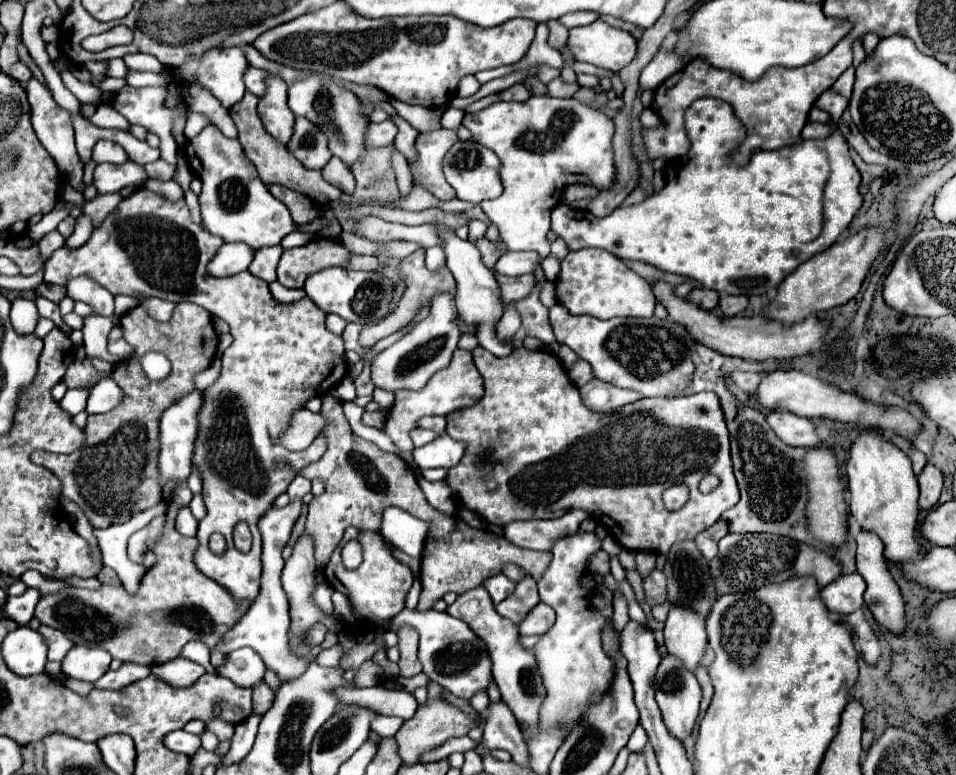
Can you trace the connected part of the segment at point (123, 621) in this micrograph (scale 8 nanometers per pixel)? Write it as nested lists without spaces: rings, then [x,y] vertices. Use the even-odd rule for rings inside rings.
[[[181,482],[173,490],[167,504],[165,530],[151,546],[157,564],[145,572],[135,594],[129,594],[121,584],[101,584],[97,590],[69,586],[61,590],[61,594],[47,594],[39,600],[35,608],[39,622],[71,636],[69,640],[73,644],[103,648],[121,662],[145,666],[165,664],[177,658],[189,640],[201,640],[209,648],[215,648],[219,638],[239,622],[249,604],[239,604],[223,586],[195,568],[193,552],[197,548],[197,538],[185,538],[175,530],[175,516],[191,498],[193,494],[187,482]]]

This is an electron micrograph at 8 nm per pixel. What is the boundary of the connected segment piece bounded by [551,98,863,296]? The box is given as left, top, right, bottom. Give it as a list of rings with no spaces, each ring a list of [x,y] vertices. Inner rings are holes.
[[[701,98],[701,100],[695,100],[687,112],[685,112],[685,132],[687,132],[687,138],[691,142],[691,148],[687,152],[687,156],[683,158],[675,158],[675,160],[669,160],[665,164],[665,170],[663,174],[667,174],[667,182],[665,186],[647,196],[643,202],[639,204],[633,204],[633,206],[619,206],[615,208],[609,216],[605,218],[597,218],[593,214],[589,214],[587,210],[573,210],[569,208],[567,204],[559,204],[553,214],[551,214],[551,222],[553,222],[553,232],[565,240],[567,248],[569,250],[581,250],[581,248],[589,248],[589,246],[597,246],[597,248],[605,248],[609,252],[613,252],[615,256],[623,258],[623,260],[639,260],[639,262],[645,262],[645,264],[651,264],[663,272],[671,272],[671,274],[681,274],[681,276],[687,276],[687,278],[693,278],[697,282],[701,282],[705,288],[711,288],[711,290],[717,290],[717,292],[727,292],[727,294],[765,294],[769,288],[777,288],[783,278],[789,274],[789,268],[797,268],[801,262],[807,262],[809,258],[813,258],[813,254],[829,248],[839,234],[843,234],[847,230],[847,226],[851,224],[855,212],[861,208],[861,194],[859,194],[859,182],[861,182],[861,176],[849,156],[849,146],[845,142],[845,138],[839,134],[839,132],[833,132],[829,138],[825,140],[803,140],[801,144],[797,146],[785,146],[785,148],[779,148],[779,150],[759,150],[751,156],[751,160],[745,164],[745,166],[737,166],[733,160],[731,160],[731,152],[735,150],[745,139],[746,130],[741,124],[739,119],[735,116],[732,107],[726,103],[717,100],[717,98]]]

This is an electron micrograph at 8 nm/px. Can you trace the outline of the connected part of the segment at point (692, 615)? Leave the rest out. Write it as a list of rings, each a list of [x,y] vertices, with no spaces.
[[[681,606],[669,608],[665,620],[665,646],[667,652],[679,656],[691,672],[699,664],[705,648],[707,648],[707,634],[705,634],[705,618],[695,610],[685,610]]]

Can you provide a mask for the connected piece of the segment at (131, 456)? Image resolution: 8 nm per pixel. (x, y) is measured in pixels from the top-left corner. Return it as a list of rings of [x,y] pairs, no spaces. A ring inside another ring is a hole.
[[[189,302],[177,304],[169,322],[155,322],[147,316],[143,306],[137,306],[121,316],[119,326],[123,330],[123,338],[134,348],[133,356],[115,364],[115,368],[107,373],[98,372],[87,357],[78,359],[69,365],[63,382],[67,388],[91,388],[97,377],[108,376],[125,390],[125,400],[107,414],[93,414],[87,418],[81,450],[71,454],[49,454],[43,450],[33,452],[33,462],[55,472],[63,486],[61,494],[83,510],[93,528],[109,528],[115,522],[121,524],[133,514],[161,502],[163,496],[157,472],[161,410],[195,388],[193,376],[211,366],[219,342],[211,314]],[[147,352],[167,354],[171,362],[167,378],[150,380],[144,375],[139,359]]]

